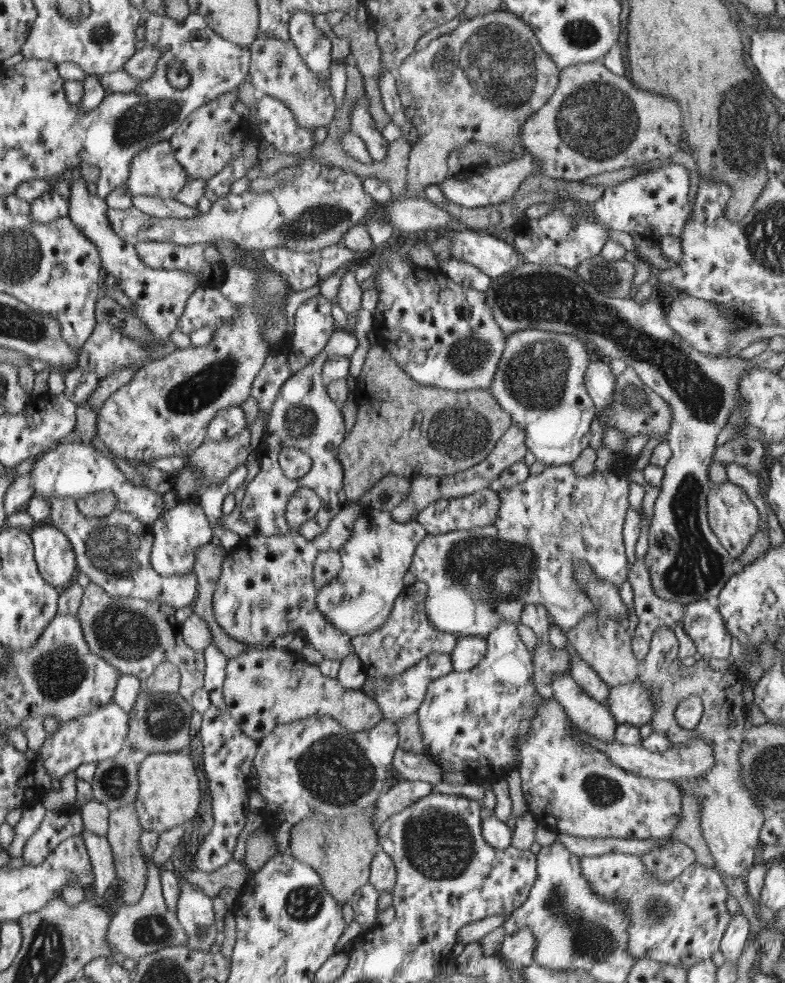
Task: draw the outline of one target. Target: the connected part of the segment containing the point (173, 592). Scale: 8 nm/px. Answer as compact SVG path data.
M72 497L42 498L50 508L48 523L61 529L75 545L80 571L90 578L90 582L99 584L112 596L122 598L153 600L176 608L184 608L194 602L199 591L195 574L164 577L153 570L151 552L154 533L151 525L144 524L134 514L118 509L102 519L91 519L78 511L76 500Z

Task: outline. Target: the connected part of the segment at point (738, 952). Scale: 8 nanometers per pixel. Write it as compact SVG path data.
M740 912L730 918L728 927L723 935L723 945L720 948L720 951L726 957L726 961L738 962L745 950L745 943L750 934L749 928L748 915Z

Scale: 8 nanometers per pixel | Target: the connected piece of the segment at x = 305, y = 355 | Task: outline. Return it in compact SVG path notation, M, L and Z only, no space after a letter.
M320 293L300 305L296 310L291 336L293 351L287 356L292 374L312 364L312 360L325 350L335 329L332 300Z

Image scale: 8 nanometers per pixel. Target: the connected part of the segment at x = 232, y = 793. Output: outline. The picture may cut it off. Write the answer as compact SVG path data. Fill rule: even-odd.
M212 638L203 651L206 660L206 671L202 686L208 690L211 706L202 716L200 738L202 739L202 762L204 772L208 774L208 788L212 796L214 825L204 842L198 845L194 854L194 869L200 872L216 872L220 866L231 861L238 836L246 826L246 814L250 814L248 796L254 791L253 776L257 776L255 760L261 740L254 740L242 731L240 724L231 716L230 706L223 697L223 684L229 672L229 661L220 651Z

